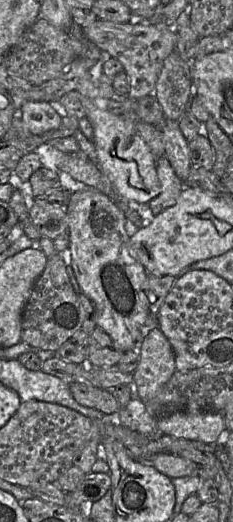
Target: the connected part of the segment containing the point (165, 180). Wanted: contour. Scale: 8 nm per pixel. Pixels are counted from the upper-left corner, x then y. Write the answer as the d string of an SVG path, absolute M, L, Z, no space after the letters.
M166 155L157 159L157 175L161 191L149 202L152 213L156 216L173 206L184 189L184 183L179 179Z

